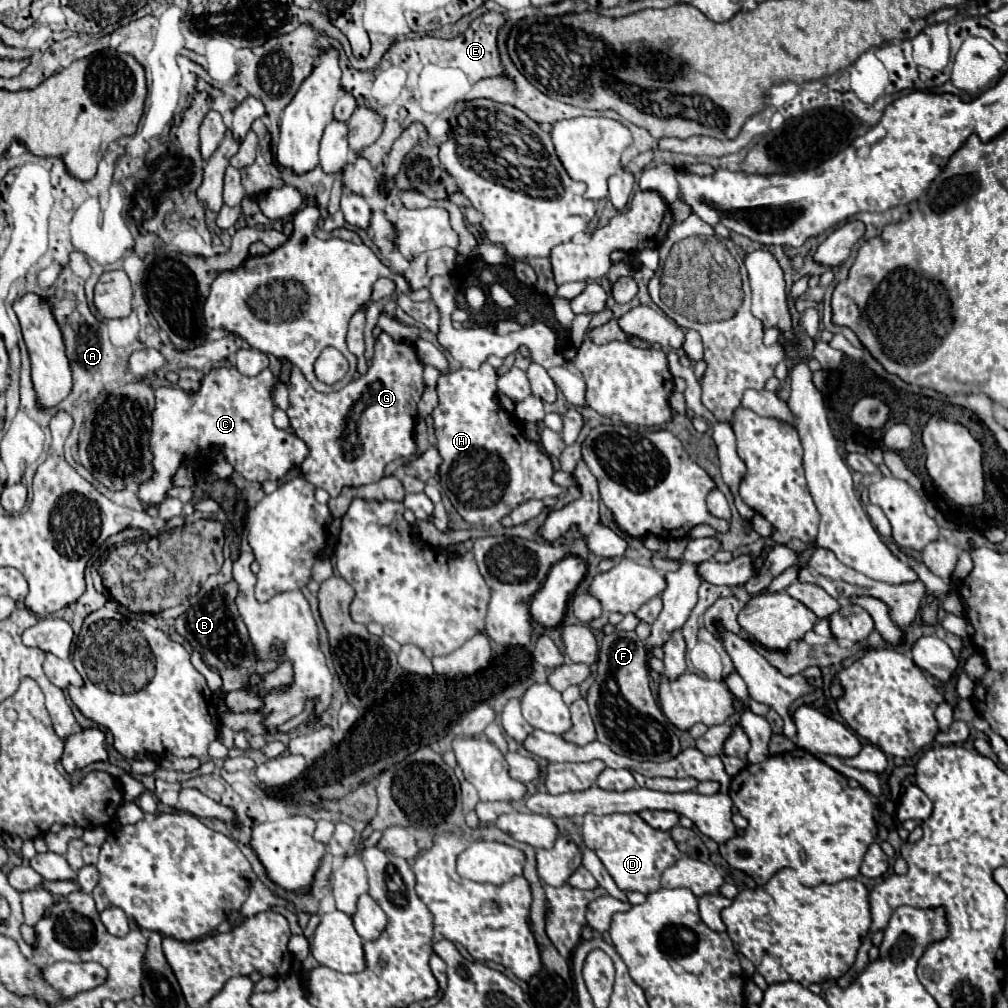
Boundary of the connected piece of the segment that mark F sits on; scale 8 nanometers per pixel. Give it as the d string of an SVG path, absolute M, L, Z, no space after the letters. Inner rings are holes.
M634 631L604 635L602 651L598 651L596 679L586 693L586 701L596 725L596 739L614 753L652 763L664 763L678 755L678 735L650 691L646 647Z

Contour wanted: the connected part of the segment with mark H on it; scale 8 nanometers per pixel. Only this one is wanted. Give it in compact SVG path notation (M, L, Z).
M484 363L480 369L456 369L438 379L438 407L432 411L437 449L444 461L440 479L444 493L472 525L490 527L504 515L510 515L520 503L530 499L552 501L564 489L552 481L554 467L536 441L524 437L512 419L500 417L496 389L496 369Z

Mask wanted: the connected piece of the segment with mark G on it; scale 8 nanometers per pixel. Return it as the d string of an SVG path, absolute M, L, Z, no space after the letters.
M382 333L374 347L374 357L366 375L348 383L336 393L318 393L304 379L300 369L292 369L290 375L290 427L292 431L308 445L310 453L302 463L302 475L314 485L322 487L336 497L344 485L364 485L382 479L384 469L390 461L400 457L410 457L416 451L414 443L414 417L416 405L424 393L422 363L416 357L416 351L410 343L394 343L386 333Z

